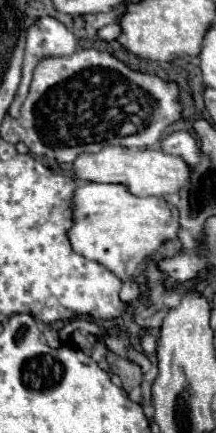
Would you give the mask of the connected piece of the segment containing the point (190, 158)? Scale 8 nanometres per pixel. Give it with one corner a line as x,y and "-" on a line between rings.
176,131
176,133
168,135
168,137
162,141
162,151
170,153
170,155
180,155
182,159
186,159
186,163
196,165
196,163
198,163
200,147
198,147
196,139
194,139
190,133
186,133
186,131

